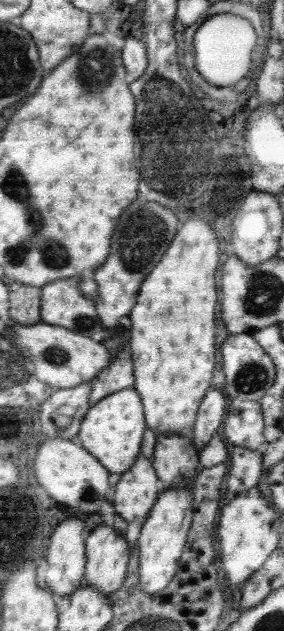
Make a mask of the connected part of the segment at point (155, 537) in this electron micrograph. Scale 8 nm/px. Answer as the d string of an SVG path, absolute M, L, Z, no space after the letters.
M193 482L187 485L187 488L179 490L165 490L160 494L160 497L155 501L155 505L151 505L151 511L147 513L147 521L140 527L140 537L138 541L139 557L138 557L138 583L139 587L145 593L159 593L167 587L171 578L175 575L176 569L179 566L179 559L183 553L183 548L187 543L187 535L190 531L190 525L193 521L193 497L192 486Z

